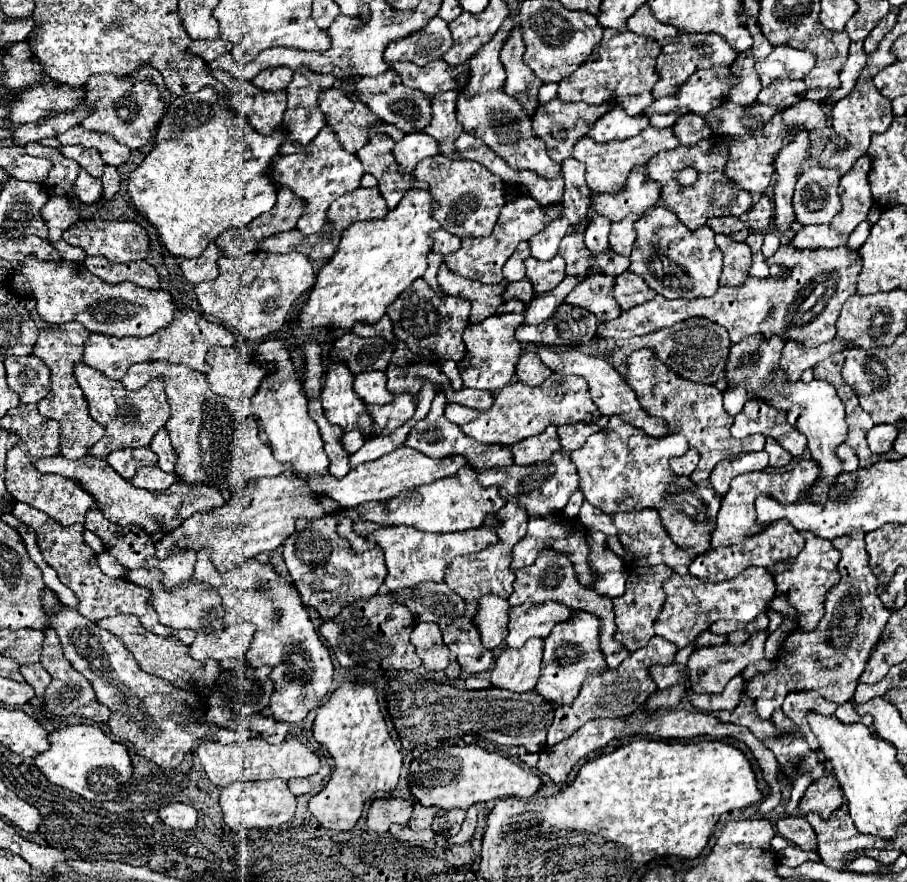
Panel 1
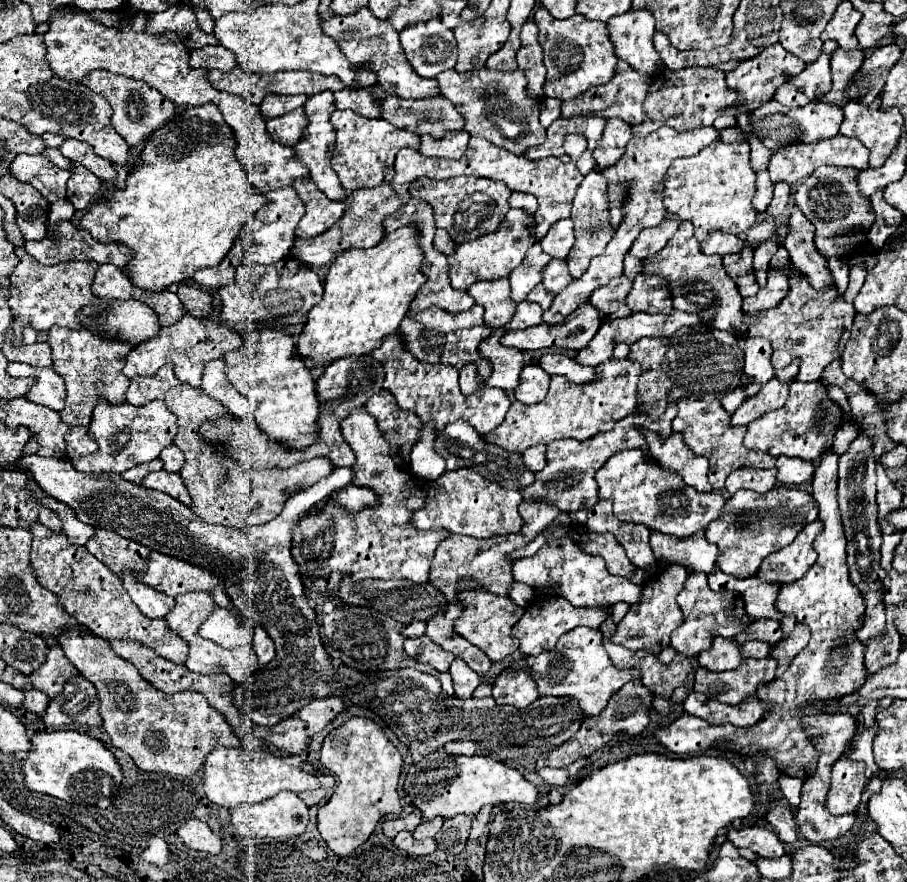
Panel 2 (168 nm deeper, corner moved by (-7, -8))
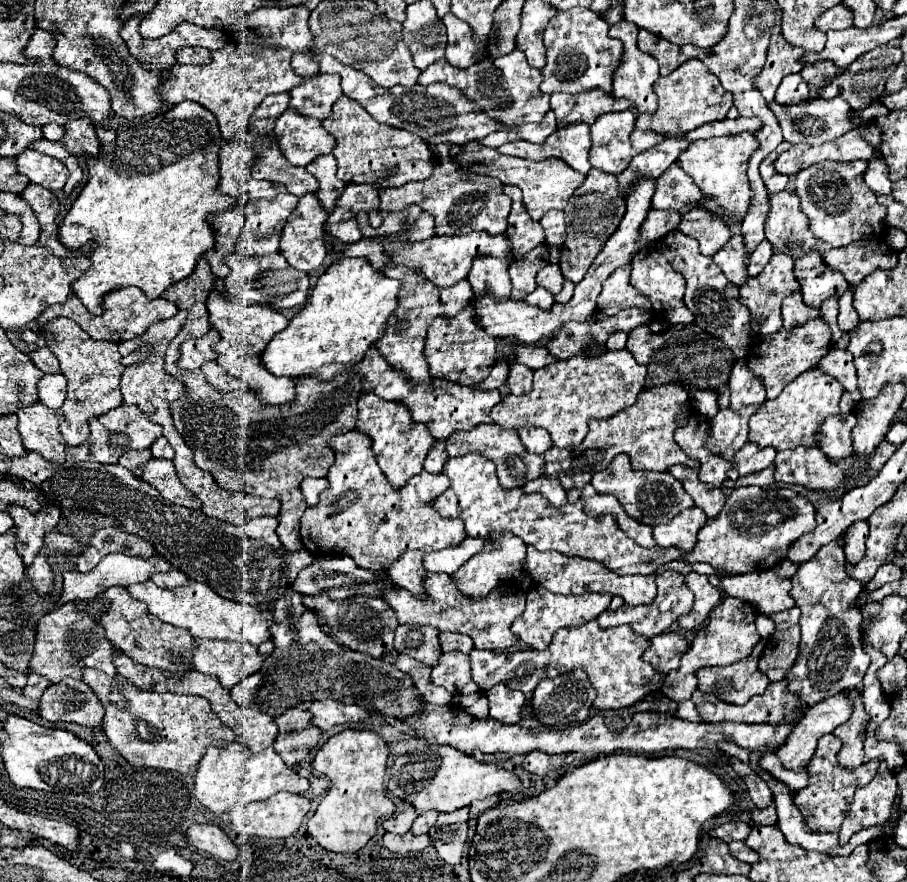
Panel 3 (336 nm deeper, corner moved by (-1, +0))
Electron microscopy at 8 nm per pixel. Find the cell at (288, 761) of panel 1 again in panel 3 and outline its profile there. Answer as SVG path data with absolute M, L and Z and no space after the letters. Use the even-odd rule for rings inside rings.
M240 742L208 746L206 754L198 764L196 798L212 812L228 812L254 800L266 800L280 790L302 794L308 790L308 780L298 776L294 768L288 768L288 764L282 762L282 758L272 746L258 754L248 752L248 748L244 748Z

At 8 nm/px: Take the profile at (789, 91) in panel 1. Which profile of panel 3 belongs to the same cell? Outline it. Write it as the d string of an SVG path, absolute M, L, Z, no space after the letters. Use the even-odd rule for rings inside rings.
M788 74L776 90L778 104L800 104L806 102L808 98L810 98L810 88L798 74Z

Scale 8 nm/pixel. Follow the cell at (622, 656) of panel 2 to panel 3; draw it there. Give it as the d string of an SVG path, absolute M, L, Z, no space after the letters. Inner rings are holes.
M664 632L648 640L650 648L644 652L644 660L656 668L660 674L668 674L670 670L676 670L680 664L680 658L688 650L688 642L678 632Z

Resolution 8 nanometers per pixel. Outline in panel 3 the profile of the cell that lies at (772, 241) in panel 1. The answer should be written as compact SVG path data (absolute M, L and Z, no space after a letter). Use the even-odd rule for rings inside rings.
M774 252L772 258L768 260L768 264L764 266L764 270L754 276L754 278L748 278L748 282L740 288L740 304L748 306L750 310L750 316L752 316L752 330L758 334L758 336L768 336L768 334L774 334L780 330L780 306L782 306L782 300L794 292L794 290L800 290L800 284L794 276L794 260L784 254L784 252Z

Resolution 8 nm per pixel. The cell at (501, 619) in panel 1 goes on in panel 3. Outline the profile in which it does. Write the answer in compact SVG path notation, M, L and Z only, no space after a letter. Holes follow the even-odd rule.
M426 574L424 588L430 594L430 600L418 600L404 588L394 588L386 594L386 602L394 608L396 618L400 624L420 624L420 626L434 626L440 632L454 630L460 634L468 634L474 640L474 648L478 650L506 650L516 644L518 636L510 632L510 624L516 616L524 612L524 594L516 588L504 586L494 588L488 596L476 600L472 596L464 596L456 584L456 578L450 574Z

